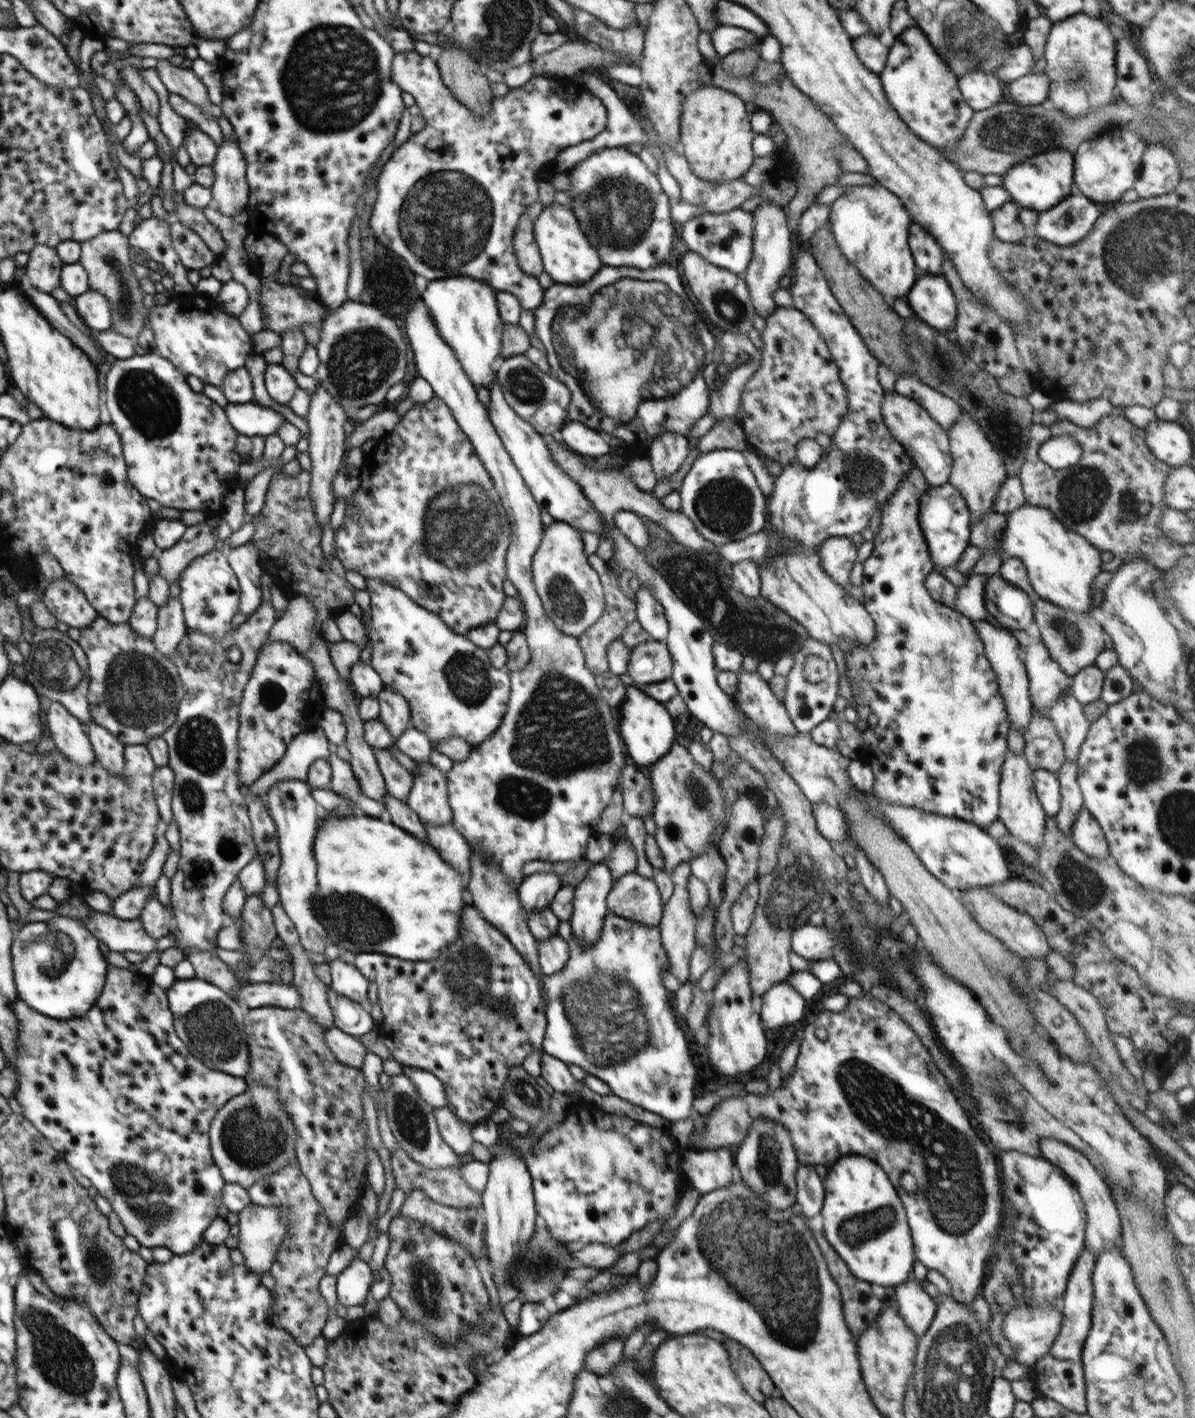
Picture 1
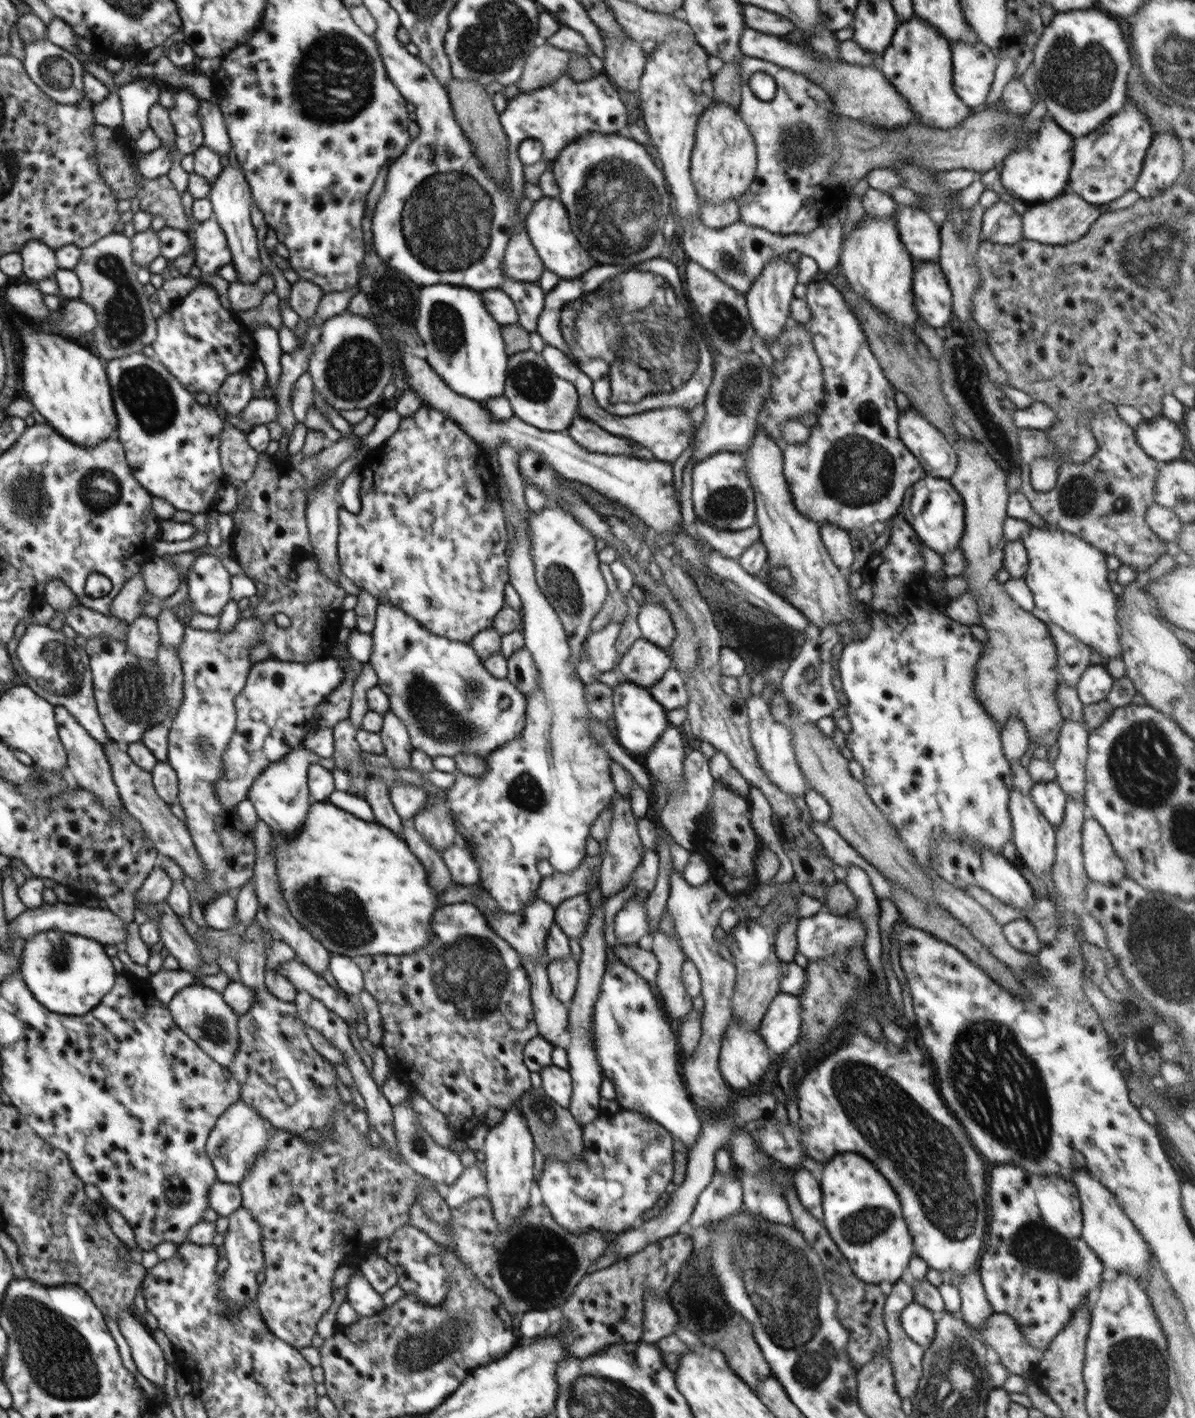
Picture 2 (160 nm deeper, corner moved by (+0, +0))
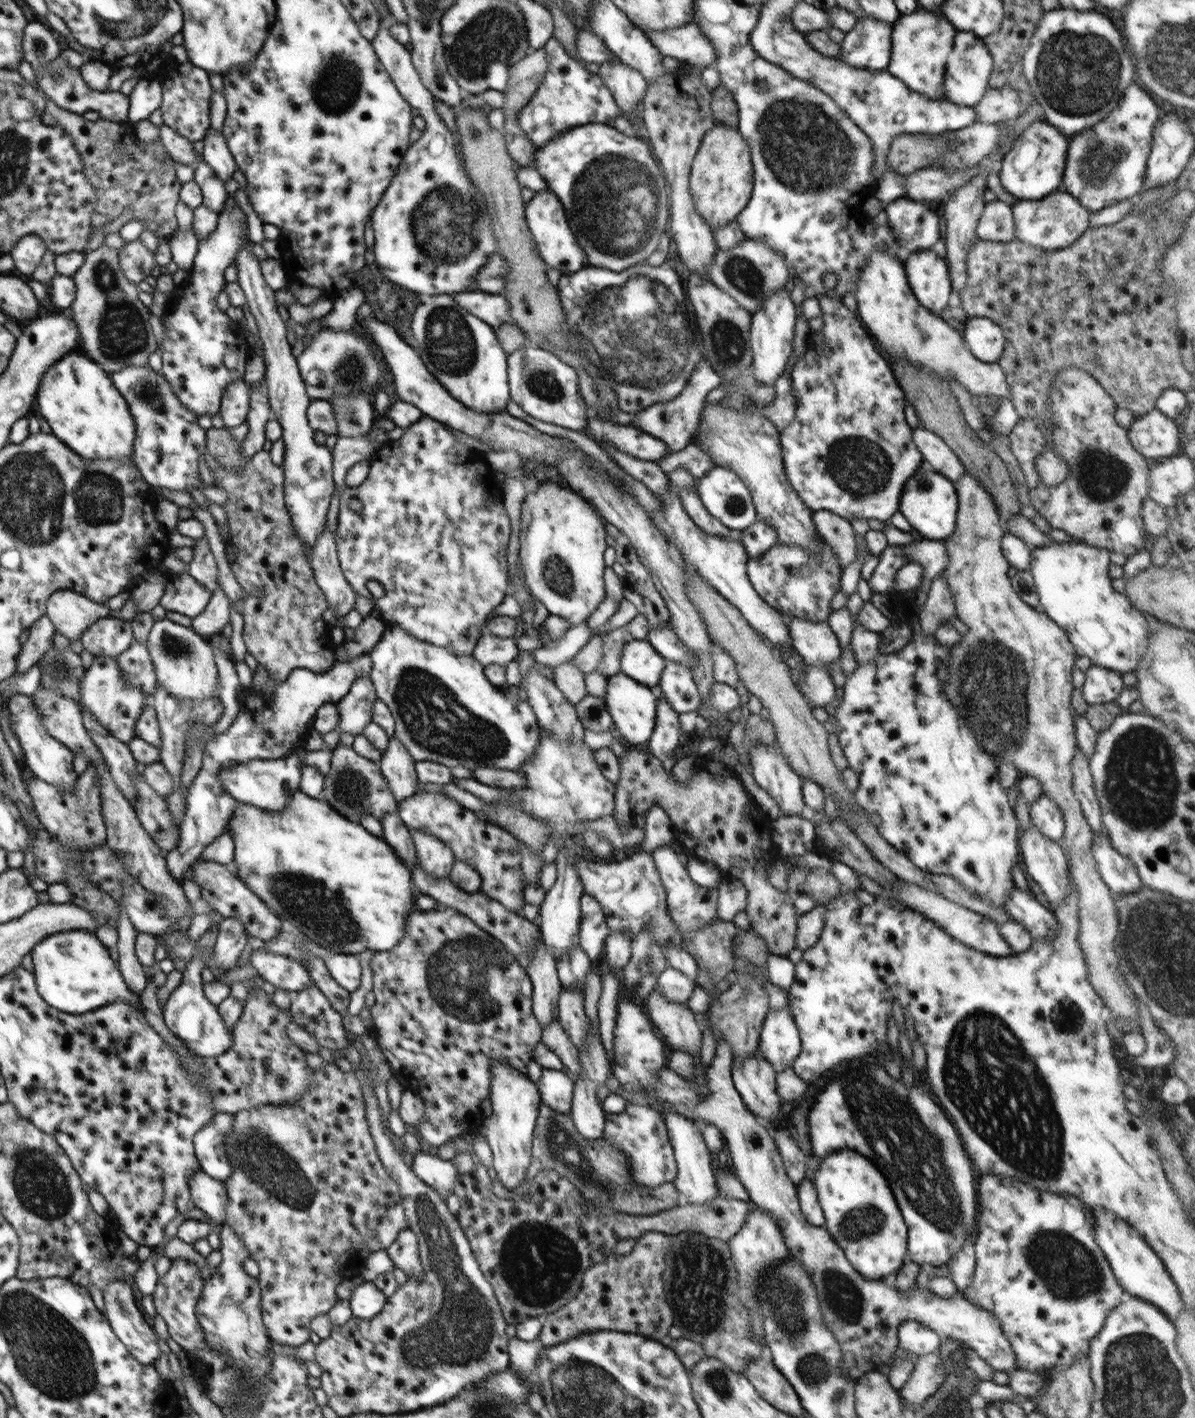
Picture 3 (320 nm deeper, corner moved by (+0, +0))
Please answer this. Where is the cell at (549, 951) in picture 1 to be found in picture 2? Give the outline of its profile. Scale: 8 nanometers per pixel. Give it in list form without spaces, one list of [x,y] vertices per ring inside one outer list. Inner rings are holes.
[[[570,955],[566,960],[550,961],[547,973],[554,996],[568,1008],[576,992],[579,965]]]

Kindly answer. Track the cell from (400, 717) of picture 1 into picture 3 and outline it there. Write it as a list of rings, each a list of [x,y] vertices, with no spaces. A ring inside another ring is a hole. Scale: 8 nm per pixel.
[[[390,736],[387,751],[380,760],[380,766],[397,804],[406,801],[417,792],[416,785],[419,781],[415,761],[397,736]]]

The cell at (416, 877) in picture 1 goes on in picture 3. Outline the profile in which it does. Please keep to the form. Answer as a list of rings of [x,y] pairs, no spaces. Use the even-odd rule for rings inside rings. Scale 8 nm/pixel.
[[[292,792],[288,796],[286,808],[280,810],[280,812],[266,812],[266,810],[260,810],[256,806],[238,802],[234,812],[232,812],[232,816],[228,819],[225,831],[232,833],[232,837],[234,837],[235,856],[233,870],[237,877],[268,906],[268,909],[273,914],[276,914],[282,920],[288,920],[298,930],[302,931],[308,939],[315,941],[322,948],[329,948],[334,954],[356,955],[368,948],[377,952],[394,948],[403,937],[406,917],[410,916],[412,912],[418,911],[416,897],[410,891],[410,880],[412,880],[410,868],[396,856],[392,847],[386,843],[386,840],[374,837],[360,823],[348,820],[325,801],[308,797],[304,792]]]

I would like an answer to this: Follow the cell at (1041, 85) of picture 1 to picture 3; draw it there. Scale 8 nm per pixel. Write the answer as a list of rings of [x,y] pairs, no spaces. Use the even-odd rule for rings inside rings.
[[[1004,86],[998,89],[988,88],[984,98],[975,104],[976,121],[984,124],[997,124],[1016,119],[1025,108],[1018,93]]]

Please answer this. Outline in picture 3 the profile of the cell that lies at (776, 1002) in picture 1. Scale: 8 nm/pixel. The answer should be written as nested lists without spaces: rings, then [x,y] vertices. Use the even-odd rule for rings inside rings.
[[[788,1004],[769,1011],[759,1038],[758,1054],[779,1073],[787,1069],[801,1053],[801,1038]]]

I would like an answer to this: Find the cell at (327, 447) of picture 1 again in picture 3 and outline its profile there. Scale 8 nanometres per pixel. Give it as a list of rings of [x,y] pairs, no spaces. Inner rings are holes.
[[[326,526],[310,554],[309,561],[316,584],[325,594],[328,608],[334,611],[338,621],[342,620],[348,612],[354,610],[357,594],[342,573],[335,535],[332,535]]]

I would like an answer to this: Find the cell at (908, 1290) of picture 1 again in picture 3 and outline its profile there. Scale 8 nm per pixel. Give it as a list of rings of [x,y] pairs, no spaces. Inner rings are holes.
[[[910,1320],[900,1324],[897,1335],[898,1345],[914,1357],[940,1350],[944,1341],[942,1336],[932,1329],[922,1325],[922,1323]]]

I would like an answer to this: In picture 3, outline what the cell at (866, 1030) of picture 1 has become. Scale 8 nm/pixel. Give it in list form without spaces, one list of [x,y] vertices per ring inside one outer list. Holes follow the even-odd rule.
[[[877,1058],[863,1060],[862,1062],[857,1063],[855,1068],[850,1068],[849,1070],[840,1069],[840,1073],[835,1072],[826,1086],[824,1086],[822,1090],[818,1091],[816,1094],[816,1103],[808,1115],[808,1122],[810,1126],[809,1136],[814,1155],[820,1157],[821,1159],[824,1158],[824,1156],[828,1156],[828,1154],[832,1154],[832,1152],[836,1152],[836,1150],[850,1148],[850,1150],[860,1152],[862,1156],[866,1154],[866,1158],[868,1158],[868,1160],[872,1160],[872,1162],[876,1164],[876,1168],[878,1168],[878,1170],[880,1170],[880,1172],[888,1178],[888,1186],[890,1186],[894,1196],[896,1197],[903,1219],[908,1227],[908,1259],[917,1265],[921,1265],[922,1268],[940,1268],[942,1264],[948,1264],[948,1262],[952,1260],[952,1256],[954,1256],[954,1254],[962,1248],[962,1245],[966,1244],[968,1240],[974,1238],[977,1233],[977,1188],[974,1188],[974,1182],[976,1182],[976,1172],[974,1172],[974,1168],[972,1168],[970,1158],[966,1156],[966,1152],[964,1152],[964,1148],[962,1148],[962,1142],[960,1142],[960,1136],[958,1136],[956,1128],[950,1124],[950,1120],[944,1116],[942,1108],[940,1108],[940,1106],[938,1106],[938,1104],[936,1104],[936,1102],[928,1096],[926,1089],[924,1089],[922,1085],[918,1084],[918,1082],[920,1082],[919,1079],[914,1082],[913,1089],[908,1089],[906,1085],[904,1085],[903,1081],[897,1081],[888,1075],[886,1069],[884,1067],[880,1067],[878,1064]]]

